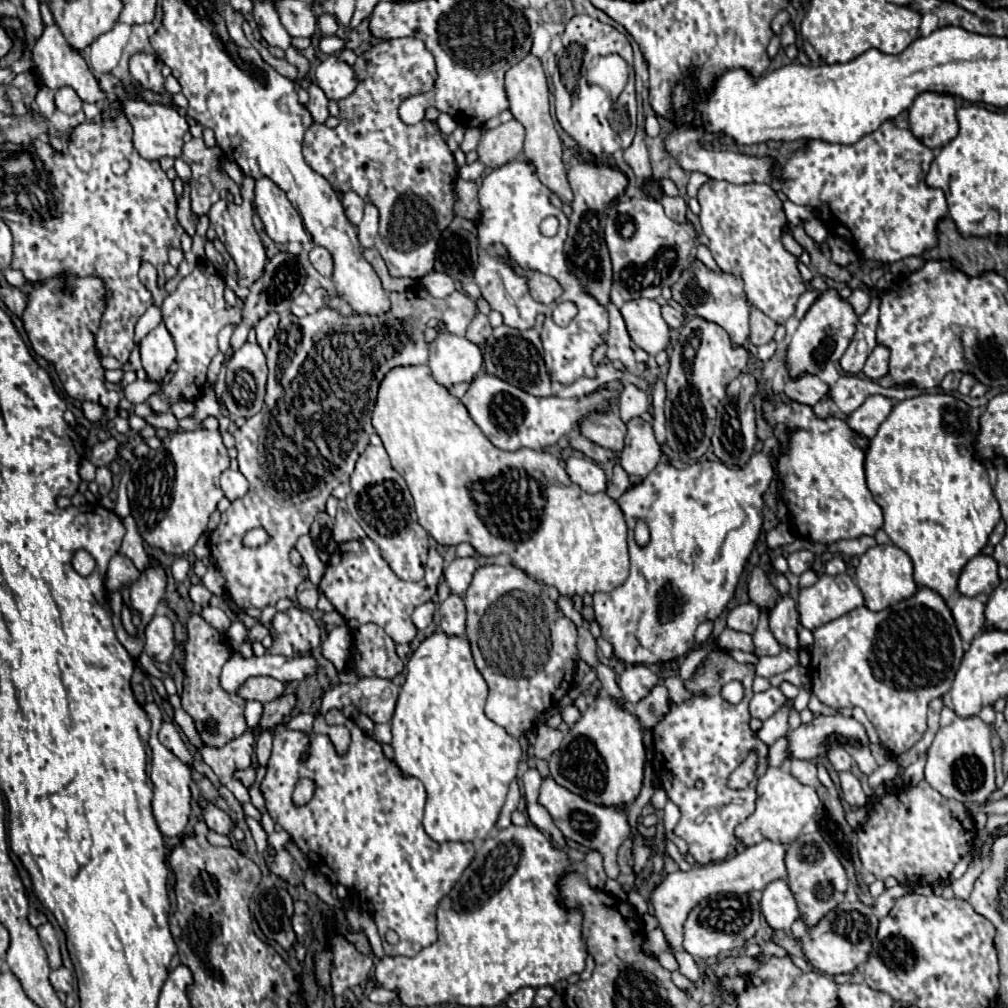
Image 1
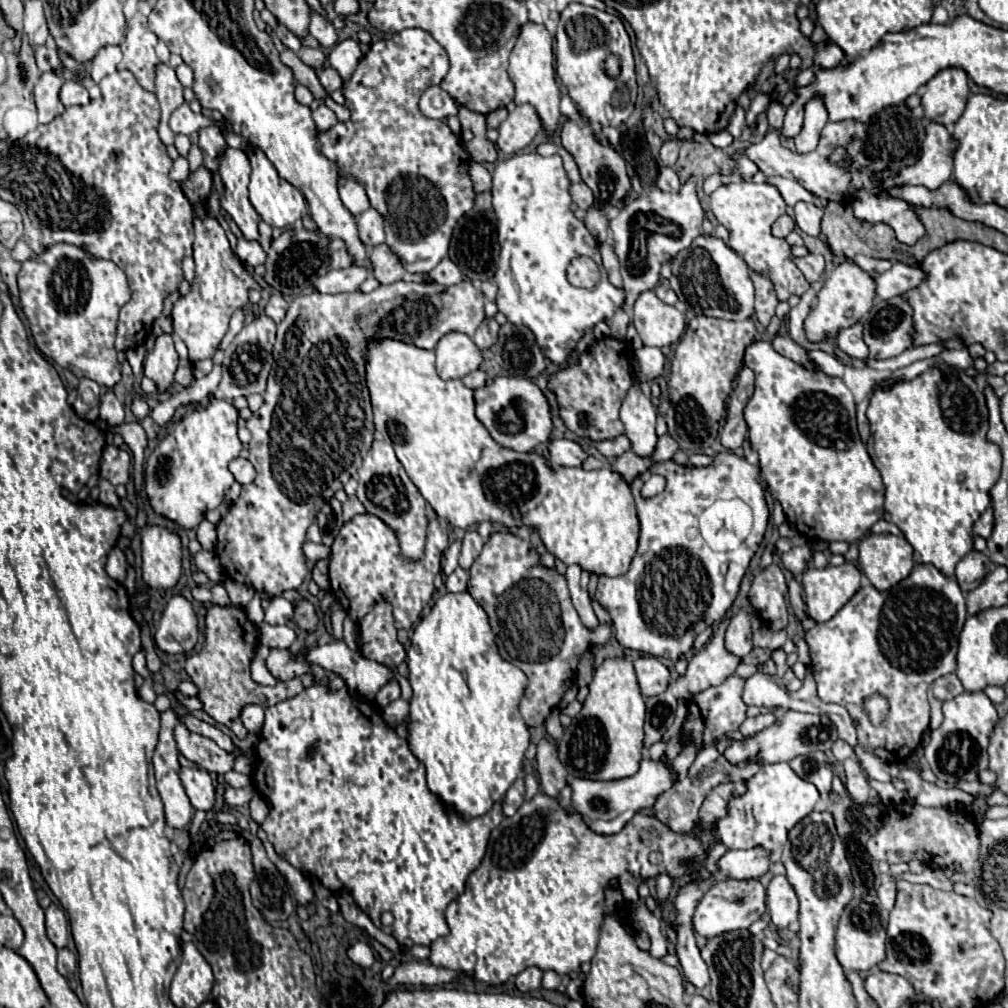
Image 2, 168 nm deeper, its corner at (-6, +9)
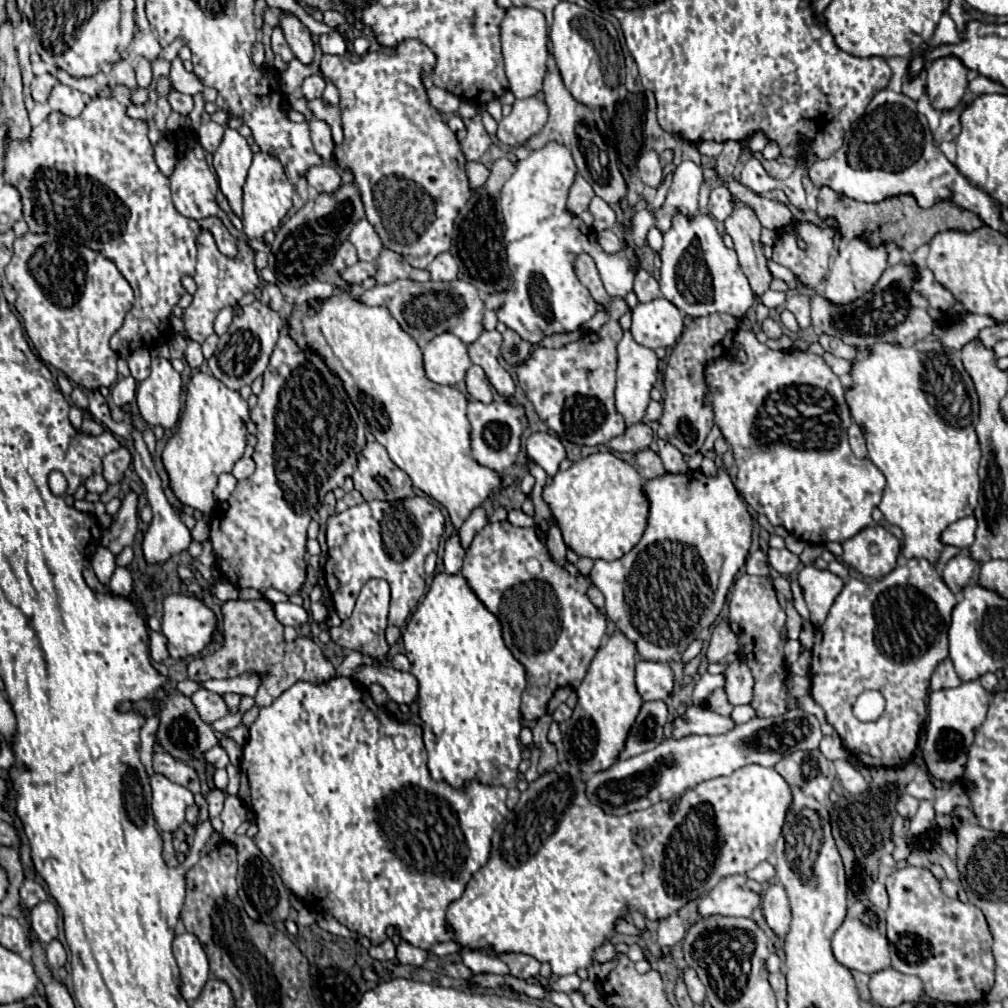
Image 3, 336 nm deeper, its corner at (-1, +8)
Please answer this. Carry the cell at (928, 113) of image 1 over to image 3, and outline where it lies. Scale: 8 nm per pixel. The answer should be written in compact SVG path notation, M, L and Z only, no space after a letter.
M954 55L932 61L932 65L928 67L928 81L926 81L932 107L956 109L968 87L966 73L968 73L966 65Z

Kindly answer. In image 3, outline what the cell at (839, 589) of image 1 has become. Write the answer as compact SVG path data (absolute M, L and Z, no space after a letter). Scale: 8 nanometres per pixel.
M804 567L798 573L798 581L804 601L810 609L810 621L814 627L820 627L828 615L828 607L832 607L840 587L844 587L844 581L828 569L820 571L816 567Z

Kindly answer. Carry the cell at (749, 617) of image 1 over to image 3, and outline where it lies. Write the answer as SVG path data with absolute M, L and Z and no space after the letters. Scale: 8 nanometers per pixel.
M722 621L714 627L708 643L706 659L708 663L732 663L732 659L740 659L740 647L728 623Z

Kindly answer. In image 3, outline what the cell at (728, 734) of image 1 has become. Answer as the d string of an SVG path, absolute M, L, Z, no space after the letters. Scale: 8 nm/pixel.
M716 689L716 691L712 693L712 697L708 699L706 705L708 705L708 709L712 709L712 711L724 715L724 717L728 717L728 715L732 713L732 709L734 709L734 707L728 703L728 699L726 699L724 689Z

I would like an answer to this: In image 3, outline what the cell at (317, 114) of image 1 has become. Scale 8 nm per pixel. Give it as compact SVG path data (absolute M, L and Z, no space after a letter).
M310 119L310 133L312 133L312 143L316 153L324 159L324 163L332 163L332 153L334 153L334 141L330 135L330 127L320 121L320 119Z

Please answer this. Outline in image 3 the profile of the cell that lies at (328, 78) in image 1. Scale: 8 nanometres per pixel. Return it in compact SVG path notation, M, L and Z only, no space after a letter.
M310 75L310 77L306 77L304 83L302 83L302 87L300 87L302 89L302 97L306 101L316 99L316 97L322 97L324 85L326 85L326 81L324 81L322 75Z

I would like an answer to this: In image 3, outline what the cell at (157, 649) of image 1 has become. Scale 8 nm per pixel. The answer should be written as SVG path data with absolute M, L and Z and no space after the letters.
M178 593L164 599L164 615L162 615L162 633L168 639L168 651L174 659L194 657L214 639L216 633L216 615L214 611L198 597Z

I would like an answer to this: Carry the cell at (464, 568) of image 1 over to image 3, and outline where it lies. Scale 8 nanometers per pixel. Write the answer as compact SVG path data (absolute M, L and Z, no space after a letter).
M476 507L470 517L464 521L464 525L460 527L460 539L462 539L462 547L468 549L468 545L472 543L474 535L488 523L488 515L484 511L484 507Z

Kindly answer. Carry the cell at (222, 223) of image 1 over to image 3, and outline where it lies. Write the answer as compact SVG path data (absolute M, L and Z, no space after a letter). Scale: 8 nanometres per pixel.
M226 129L222 143L214 153L214 169L220 189L238 217L242 217L242 185L250 163L252 151L248 141L236 129Z

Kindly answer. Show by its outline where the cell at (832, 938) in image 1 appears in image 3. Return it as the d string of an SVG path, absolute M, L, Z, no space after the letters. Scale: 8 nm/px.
M862 901L854 903L846 913L844 923L832 937L834 957L844 967L860 973L868 973L868 975L890 967L890 953L888 953L888 939L886 939L886 909L880 909L874 903L872 905L866 905Z

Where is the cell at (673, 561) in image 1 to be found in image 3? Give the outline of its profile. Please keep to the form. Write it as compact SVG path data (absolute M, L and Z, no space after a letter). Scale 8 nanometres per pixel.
M724 469L718 471L718 477L706 477L700 471L680 475L666 473L646 481L644 489L650 501L650 517L640 543L616 561L598 559L590 577L606 597L608 619L612 619L614 625L636 643L640 657L646 661L672 663L680 661L686 647L706 625L712 625L722 611L729 587L750 549L752 517Z

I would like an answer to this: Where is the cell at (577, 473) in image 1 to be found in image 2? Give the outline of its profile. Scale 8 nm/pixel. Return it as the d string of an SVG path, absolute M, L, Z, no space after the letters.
M551 440L549 442L549 462L553 466L581 468L589 454L573 440Z

